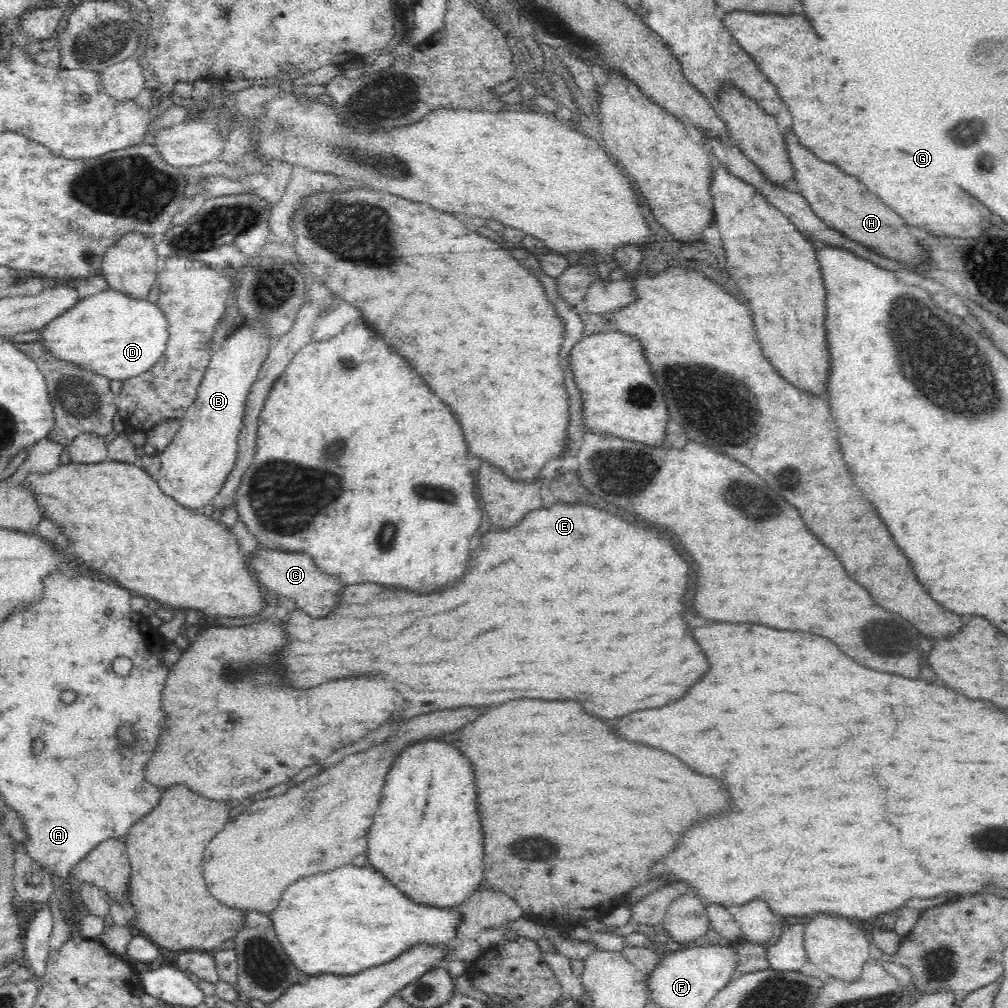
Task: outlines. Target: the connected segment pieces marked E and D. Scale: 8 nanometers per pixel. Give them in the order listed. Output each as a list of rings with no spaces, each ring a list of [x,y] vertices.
[[[590,504],[580,506],[552,506],[548,510],[533,510],[526,514],[526,518],[506,530],[496,532],[492,538],[492,532],[482,536],[480,548],[472,552],[472,558],[468,562],[466,572],[454,582],[442,588],[436,594],[414,594],[412,590],[404,588],[386,588],[378,584],[358,584],[344,588],[342,598],[336,602],[338,608],[334,608],[334,616],[322,618],[322,620],[304,620],[304,622],[286,622],[288,630],[288,648],[282,652],[282,666],[286,666],[286,674],[292,686],[308,688],[318,686],[322,682],[328,682],[332,678],[340,676],[356,676],[356,674],[374,674],[380,676],[398,690],[404,698],[404,708],[396,712],[394,716],[400,718],[412,718],[418,714],[428,714],[432,710],[446,710],[446,708],[458,708],[458,706],[486,706],[486,704],[502,704],[516,698],[542,698],[542,700],[566,700],[576,698],[580,702],[590,702],[596,706],[584,706],[594,716],[602,718],[616,718],[626,716],[636,710],[646,708],[660,708],[668,706],[676,700],[680,700],[690,686],[694,686],[710,668],[704,650],[698,646],[698,642],[692,636],[692,628],[684,620],[684,600],[688,592],[688,580],[690,580],[690,568],[688,562],[676,552],[674,544],[656,528],[638,528],[642,524],[628,522],[622,516],[610,514],[606,510],[598,510]]]
[[[108,289],[87,296],[42,330],[42,345],[56,356],[77,367],[94,371],[110,380],[125,381],[148,372],[162,358],[168,344],[168,320],[158,303],[130,298]]]

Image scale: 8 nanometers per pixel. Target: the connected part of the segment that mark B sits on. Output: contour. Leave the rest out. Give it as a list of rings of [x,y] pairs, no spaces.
[[[261,320],[239,323],[239,328],[226,336],[226,340],[220,343],[222,346],[212,354],[208,370],[200,383],[196,401],[190,405],[181,418],[180,428],[172,442],[161,453],[158,453],[161,460],[157,478],[160,488],[164,494],[176,499],[188,509],[201,510],[206,504],[211,504],[218,492],[222,490],[226,478],[230,476],[238,458],[238,436],[242,430],[250,388],[258,380],[258,372],[264,360],[268,358],[273,343],[274,340],[270,339],[269,328]]]

